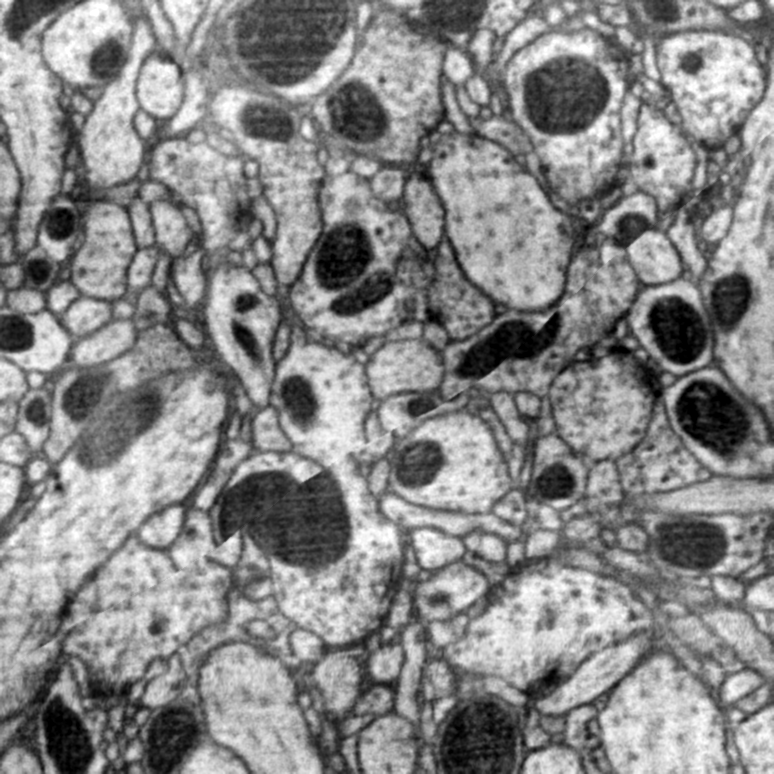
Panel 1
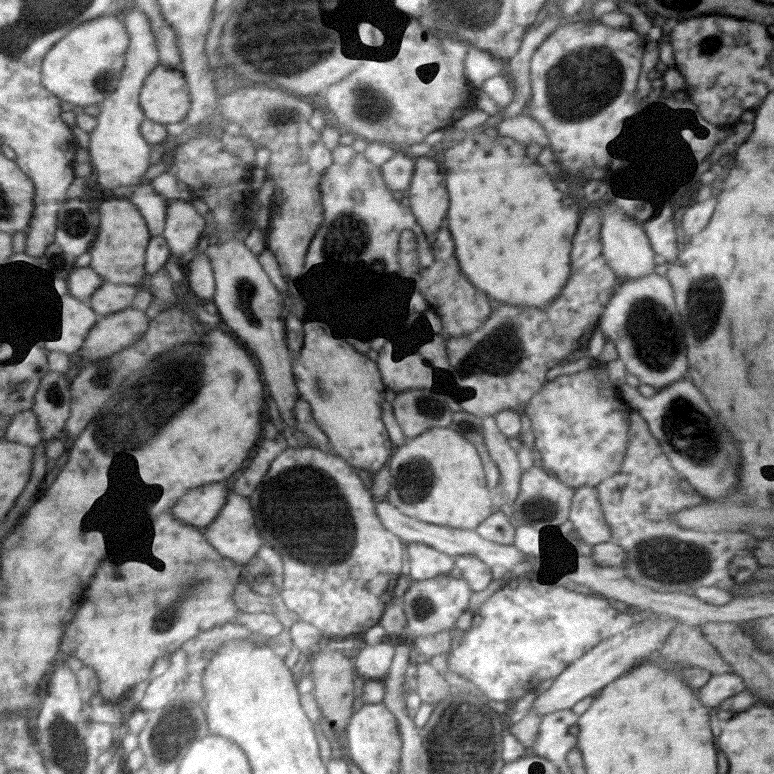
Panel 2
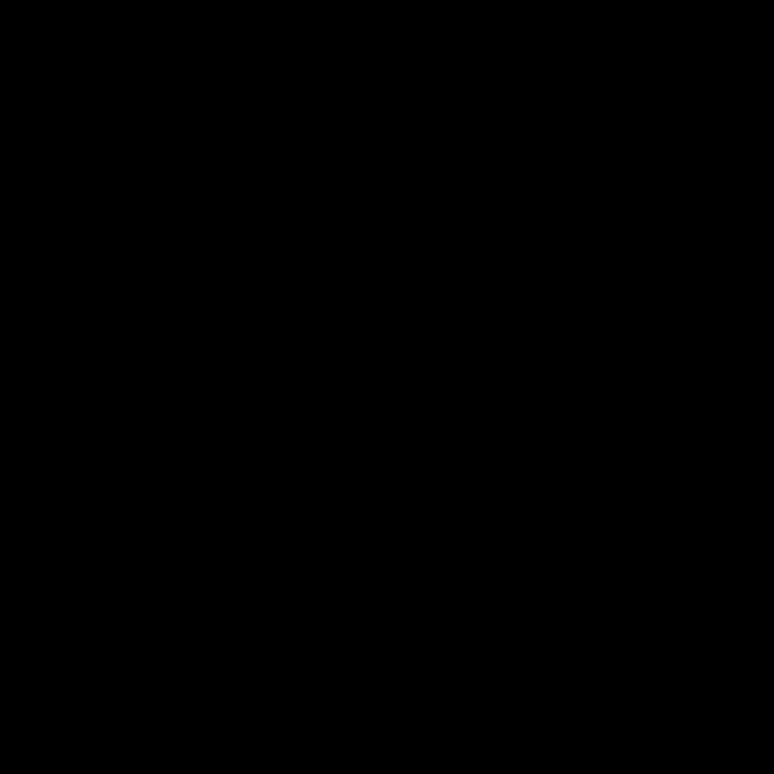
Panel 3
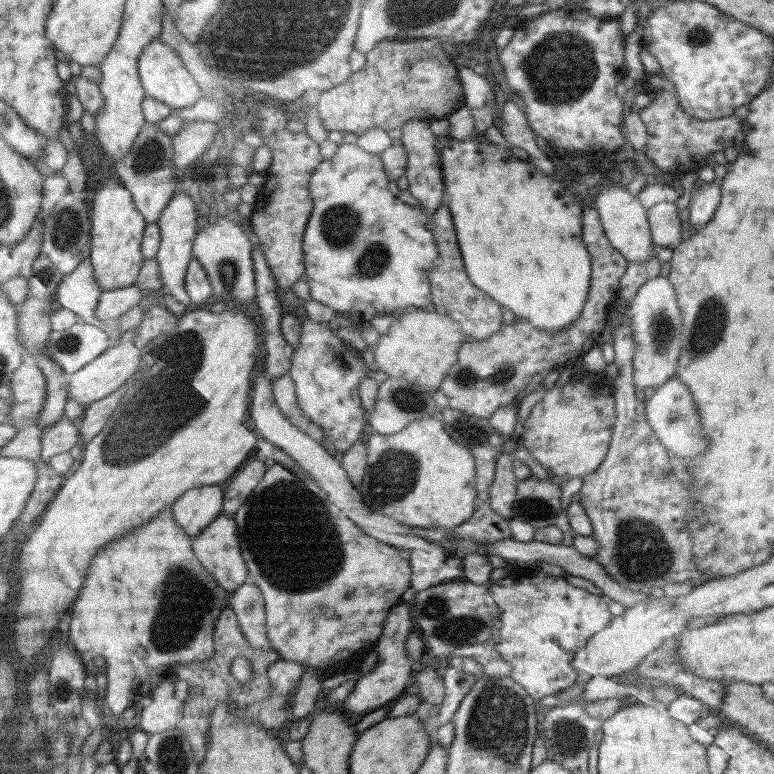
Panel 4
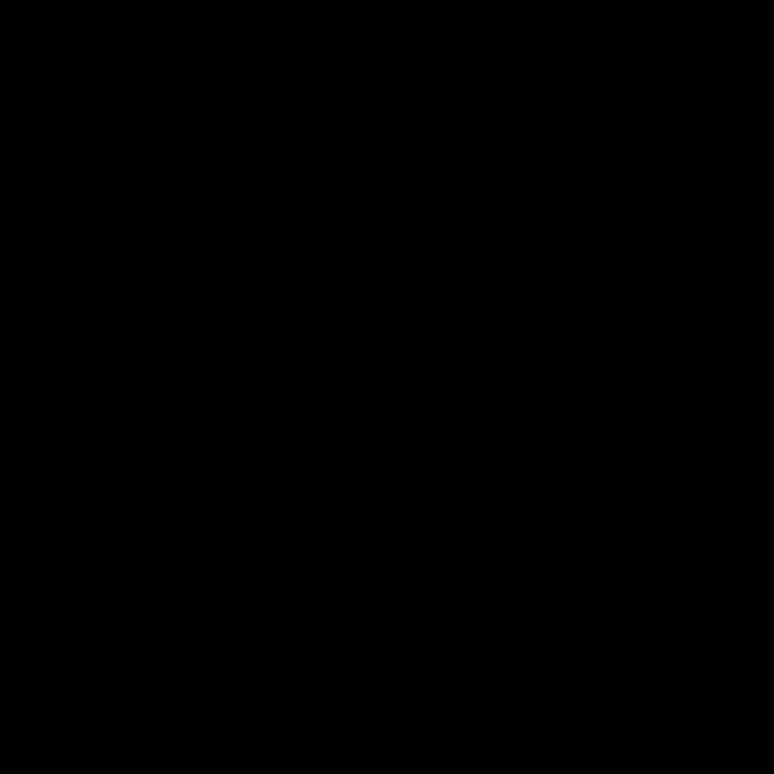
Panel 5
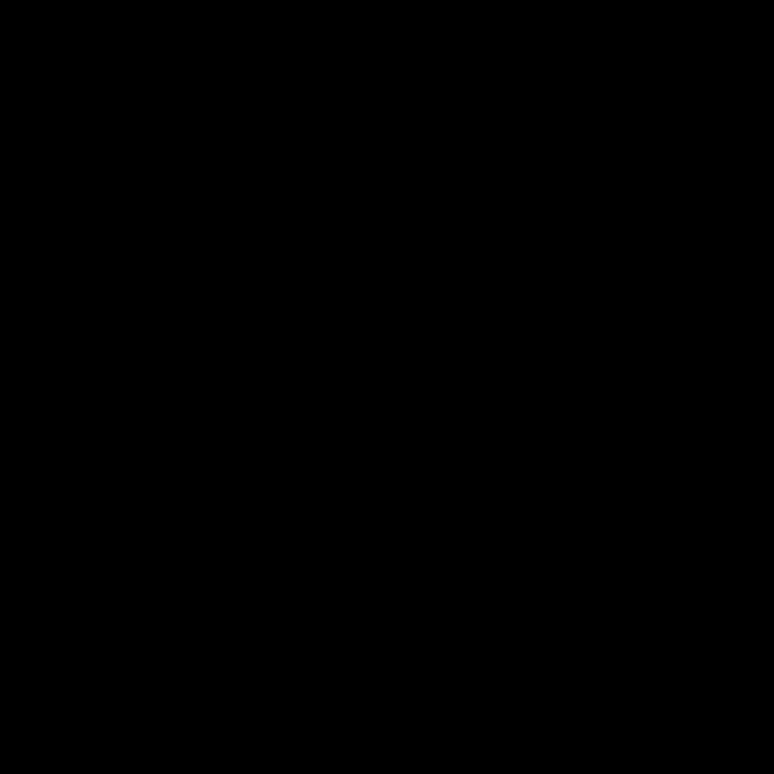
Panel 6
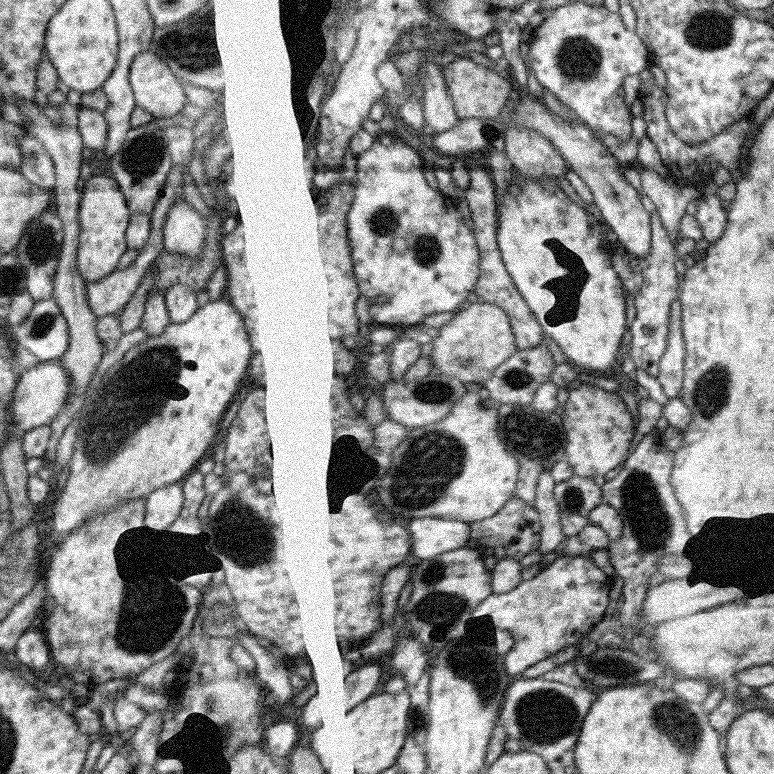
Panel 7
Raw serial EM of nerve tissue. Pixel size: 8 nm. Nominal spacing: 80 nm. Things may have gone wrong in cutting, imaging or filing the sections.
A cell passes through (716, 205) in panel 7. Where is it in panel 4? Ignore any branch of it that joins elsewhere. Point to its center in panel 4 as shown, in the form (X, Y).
(705, 201)

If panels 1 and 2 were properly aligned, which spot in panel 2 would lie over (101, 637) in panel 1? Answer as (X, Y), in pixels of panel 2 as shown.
(101, 645)

